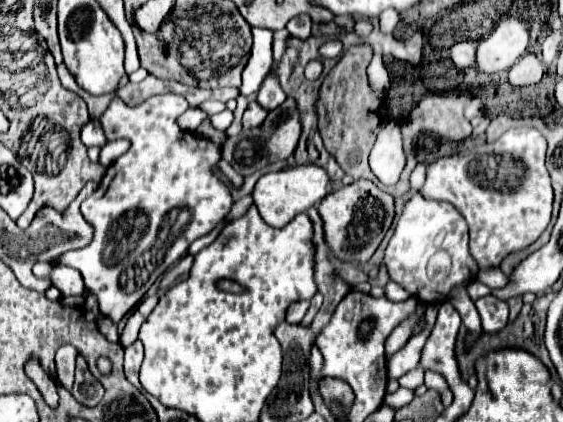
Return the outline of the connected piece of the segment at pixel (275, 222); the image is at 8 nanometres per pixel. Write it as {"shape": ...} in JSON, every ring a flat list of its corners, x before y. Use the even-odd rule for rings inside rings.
{"shape":[[297,164,291,168,285,168,279,172,269,172,269,174,261,176,253,190,253,200,255,200,255,206,259,208,261,218,269,226,283,228,297,214,301,214,307,208,321,202,325,198,325,194,329,192,329,186,331,186,331,178,325,168,321,168,317,164]]}

